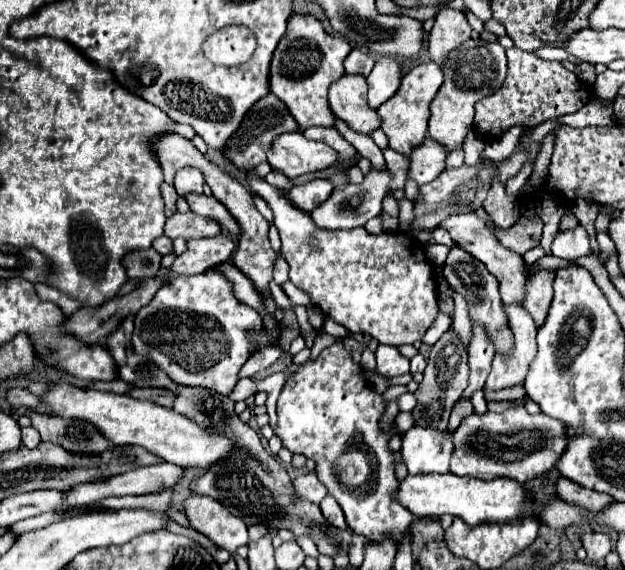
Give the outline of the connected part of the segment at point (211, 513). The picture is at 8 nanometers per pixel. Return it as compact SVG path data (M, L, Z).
M191 495L185 501L185 515L189 525L209 537L217 547L235 553L241 545L247 545L247 525L239 517L233 517L219 501L211 497Z

